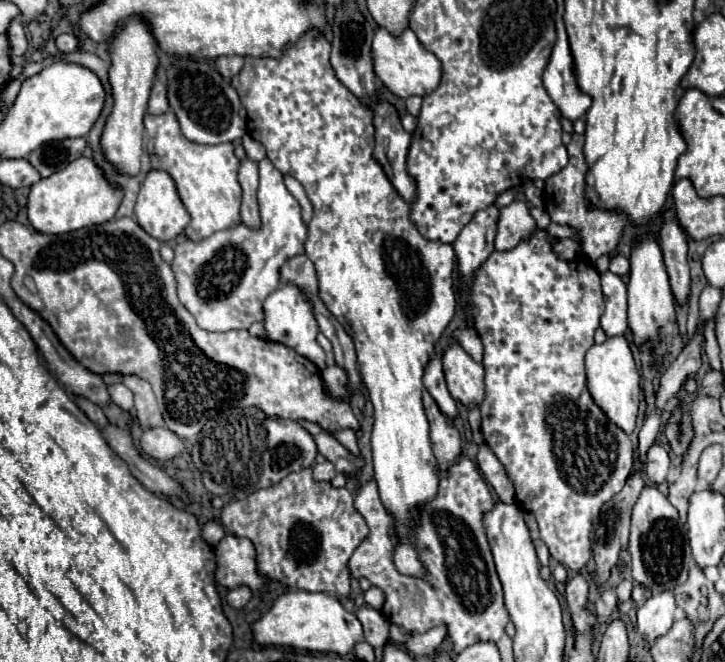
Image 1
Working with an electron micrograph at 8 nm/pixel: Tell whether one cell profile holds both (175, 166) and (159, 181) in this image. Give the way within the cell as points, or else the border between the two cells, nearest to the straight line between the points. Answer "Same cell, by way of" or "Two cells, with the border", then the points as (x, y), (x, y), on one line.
Two cells, with the border (150, 168), (152, 170), (165, 171), (173, 180), (173, 183), (175, 183), (177, 193), (190, 215), (190, 223), (185, 230)

